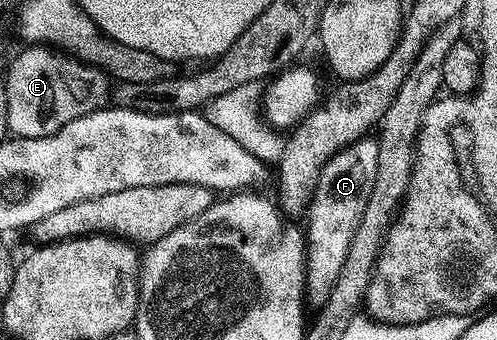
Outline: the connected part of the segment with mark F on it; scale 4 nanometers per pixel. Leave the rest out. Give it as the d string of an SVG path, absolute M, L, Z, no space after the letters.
M364 138L345 146L333 154L333 158L321 170L321 178L317 178L311 204L305 213L305 300L308 305L326 304L329 290L333 290L337 282L337 274L341 274L341 266L345 266L353 234L357 234L369 194L373 194L378 145L378 139Z

